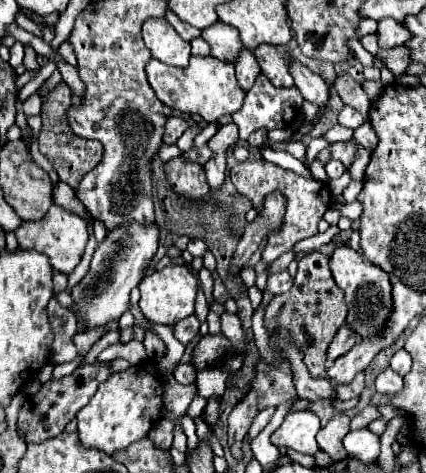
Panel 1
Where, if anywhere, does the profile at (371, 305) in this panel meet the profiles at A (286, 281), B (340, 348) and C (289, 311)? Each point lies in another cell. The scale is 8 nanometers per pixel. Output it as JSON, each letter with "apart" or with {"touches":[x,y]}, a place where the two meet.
{"A":"apart","B":{"touches":[352,329]},"C":{"touches":[339,288]}}

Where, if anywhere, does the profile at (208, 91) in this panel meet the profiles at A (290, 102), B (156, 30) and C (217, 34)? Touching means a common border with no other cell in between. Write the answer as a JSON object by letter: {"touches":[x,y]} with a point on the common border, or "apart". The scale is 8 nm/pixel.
{"A":{"touches":[241,105]},"B":{"touches":[172,65]},"C":{"touches":[222,60]}}

